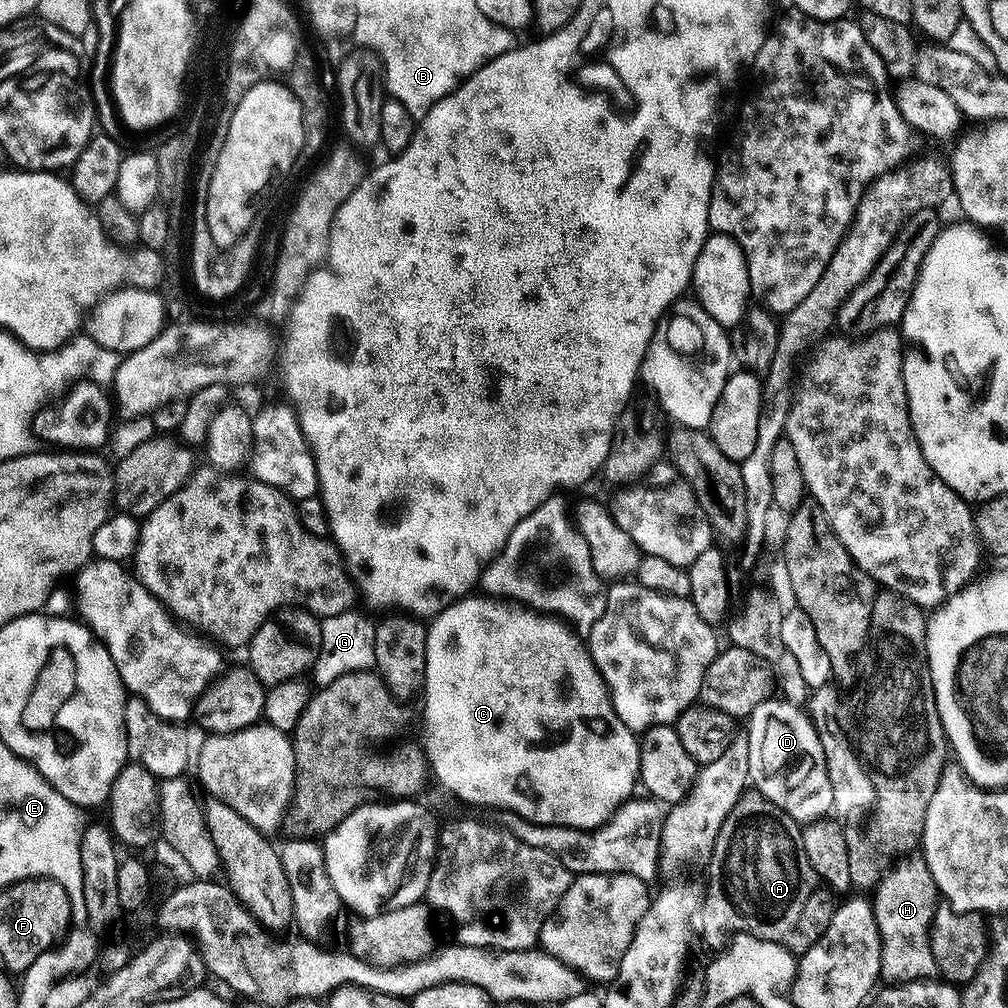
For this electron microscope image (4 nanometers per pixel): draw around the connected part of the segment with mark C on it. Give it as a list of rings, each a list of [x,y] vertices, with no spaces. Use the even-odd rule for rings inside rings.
[[[468,594],[463,598],[457,599],[455,602],[449,603],[440,609],[435,616],[431,617],[430,623],[427,625],[428,637],[426,638],[426,670],[424,671],[424,687],[422,689],[422,697],[424,696],[424,741],[422,747],[424,755],[428,758],[431,775],[436,776],[438,783],[442,784],[448,791],[453,792],[460,800],[465,800],[468,804],[485,804],[488,808],[505,808],[508,812],[517,812],[518,815],[530,824],[557,824],[566,828],[596,828],[599,824],[605,824],[613,814],[619,810],[620,805],[633,795],[632,792],[638,788],[640,778],[640,742],[637,733],[631,732],[626,726],[626,722],[622,722],[622,718],[618,718],[618,714],[612,705],[612,695],[608,693],[607,686],[600,676],[600,671],[594,666],[591,654],[588,653],[587,643],[582,639],[581,633],[577,632],[571,624],[551,615],[545,614],[540,610],[533,610],[523,604],[509,602],[503,598],[493,598],[487,594],[476,596],[477,594]]]

